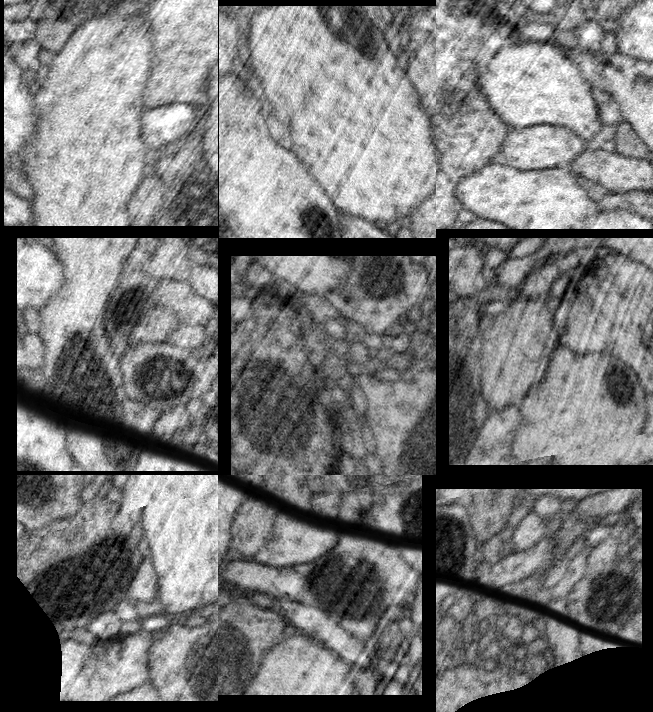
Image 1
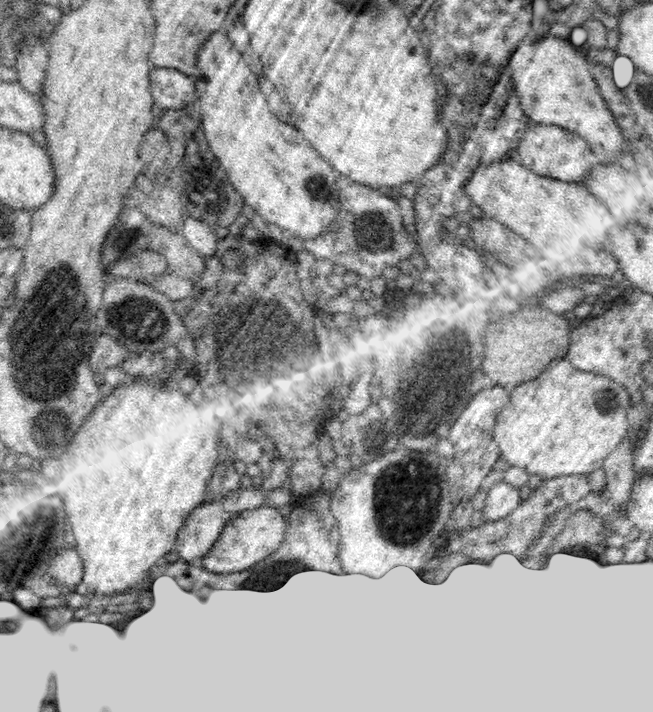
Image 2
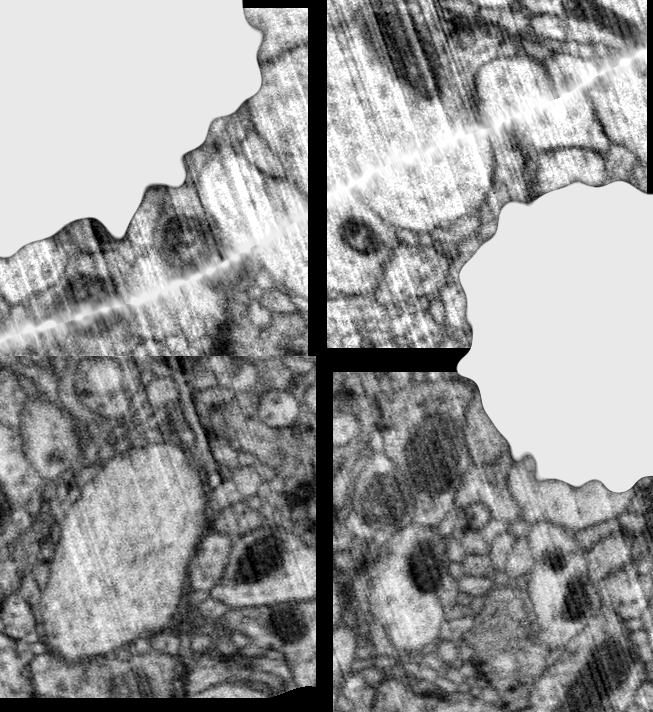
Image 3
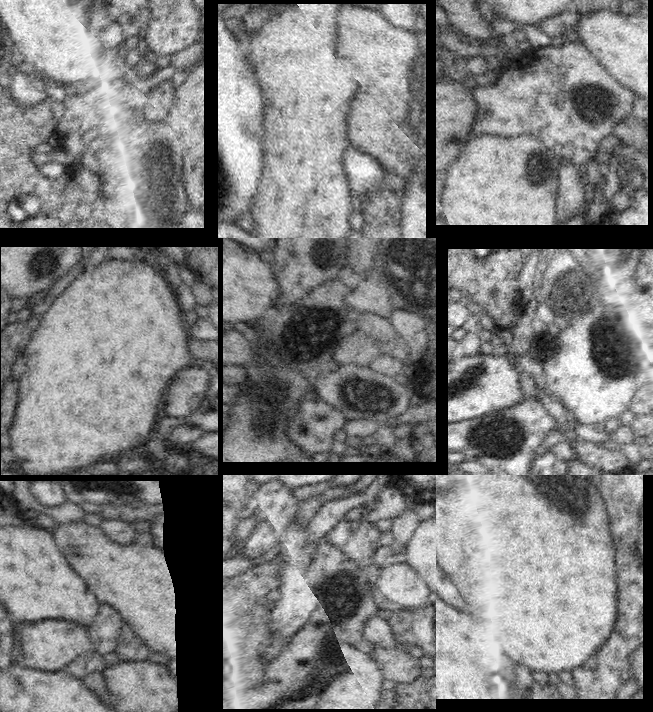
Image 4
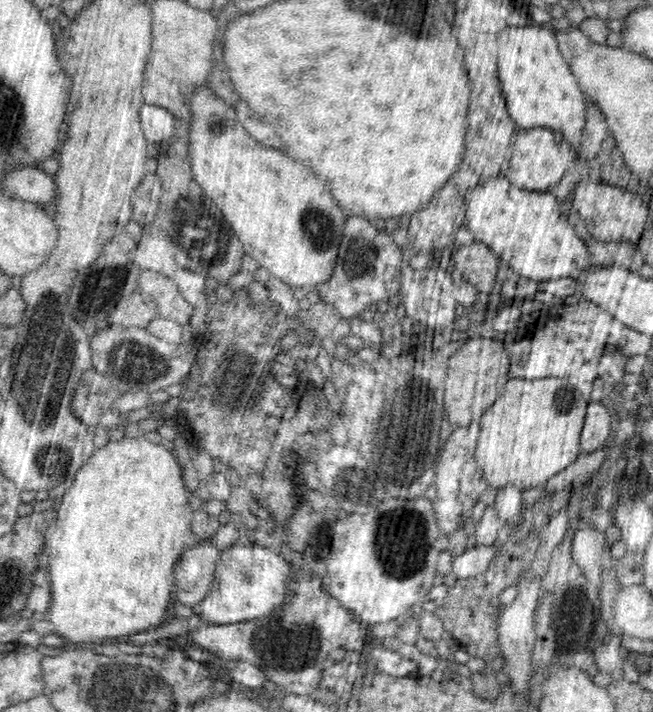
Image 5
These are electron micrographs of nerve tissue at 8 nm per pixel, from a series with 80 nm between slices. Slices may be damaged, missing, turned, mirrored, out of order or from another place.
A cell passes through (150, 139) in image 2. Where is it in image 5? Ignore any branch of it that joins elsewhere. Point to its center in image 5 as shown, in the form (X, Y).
(145, 198)

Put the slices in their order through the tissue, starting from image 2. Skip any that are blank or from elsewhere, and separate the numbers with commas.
2, 1, 5, 4, 3

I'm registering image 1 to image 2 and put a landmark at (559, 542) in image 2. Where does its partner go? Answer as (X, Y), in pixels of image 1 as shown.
(585, 563)

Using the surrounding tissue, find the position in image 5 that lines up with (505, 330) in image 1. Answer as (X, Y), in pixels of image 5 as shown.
(468, 359)

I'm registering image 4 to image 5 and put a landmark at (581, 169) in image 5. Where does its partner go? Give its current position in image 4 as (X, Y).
(101, 651)

